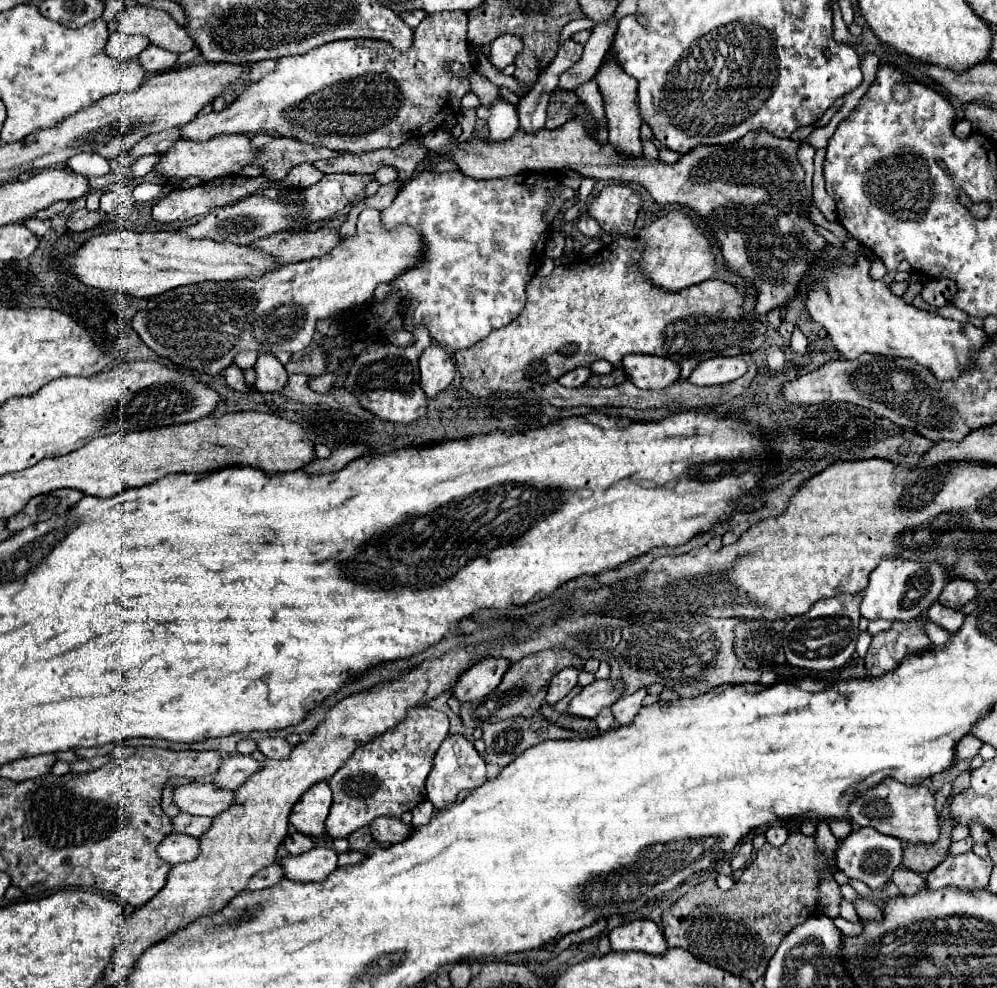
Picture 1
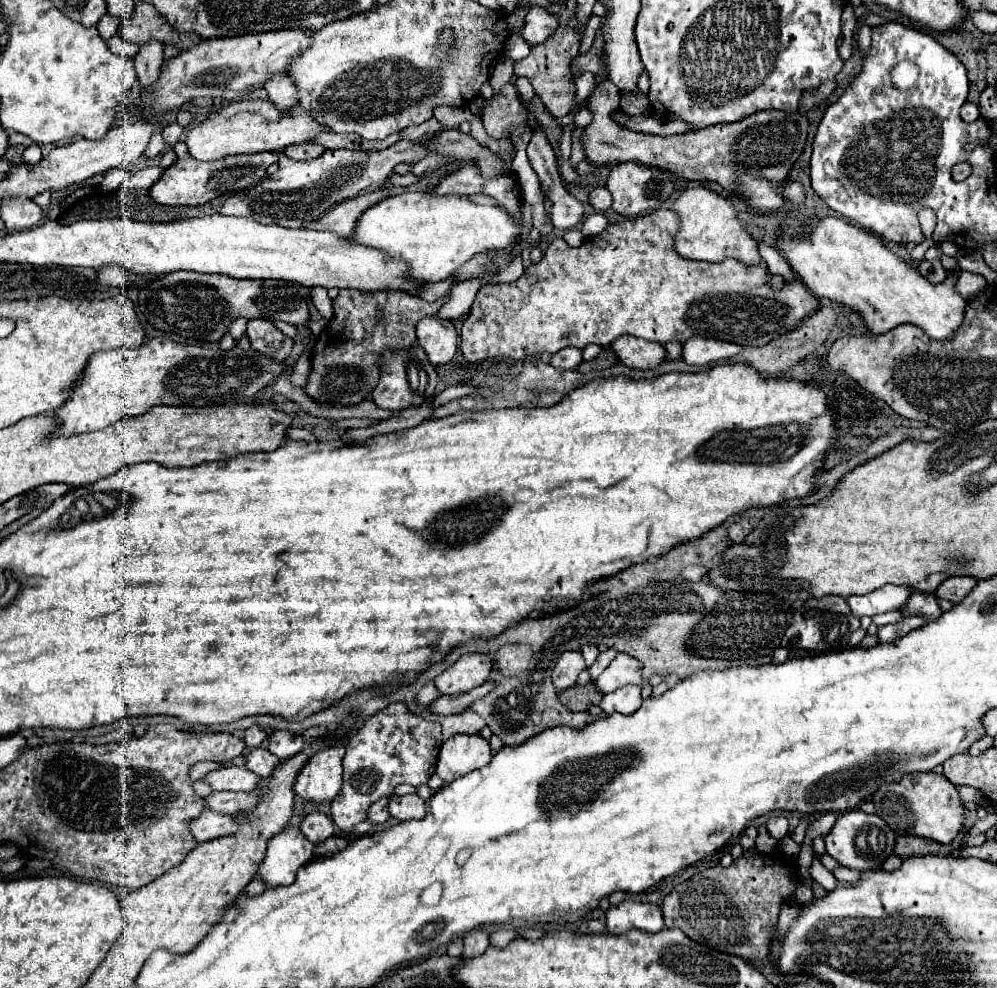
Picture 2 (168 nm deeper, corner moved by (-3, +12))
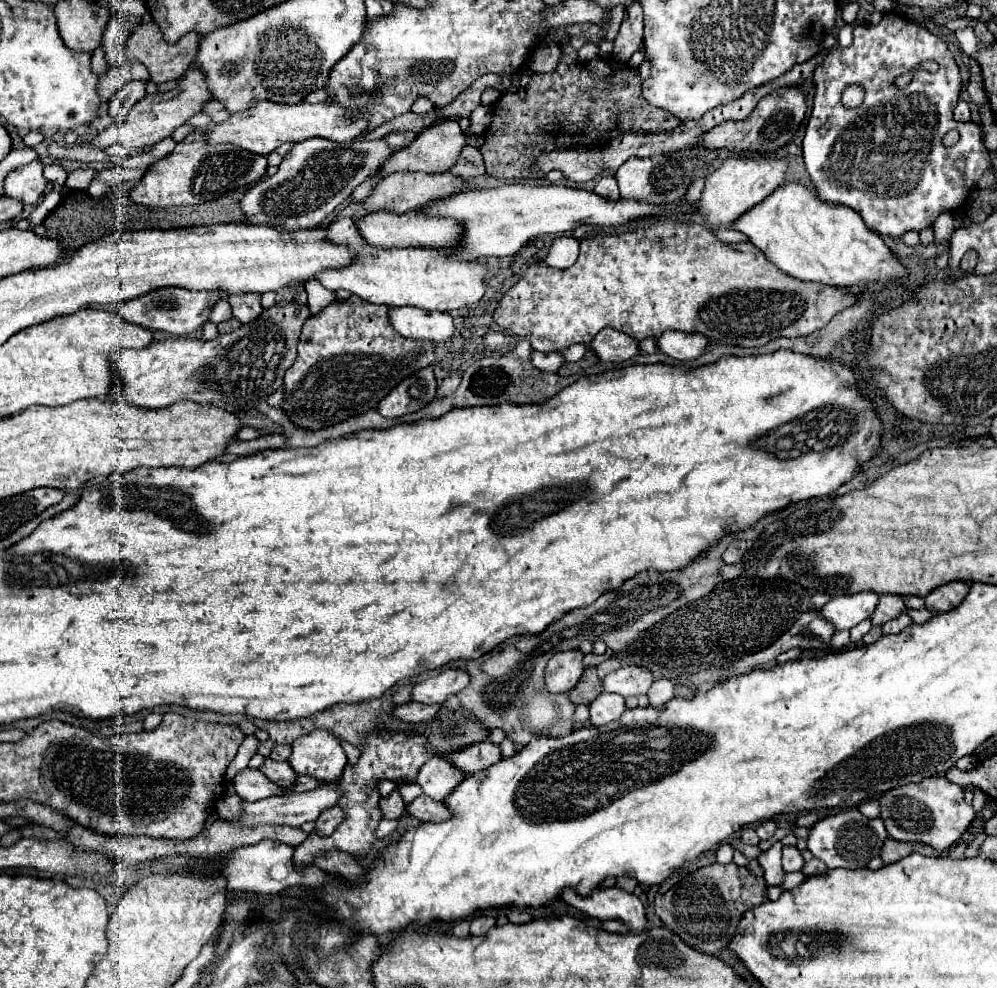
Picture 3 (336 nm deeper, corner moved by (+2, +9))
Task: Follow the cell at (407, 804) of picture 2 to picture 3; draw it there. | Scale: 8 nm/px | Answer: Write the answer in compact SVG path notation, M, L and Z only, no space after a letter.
M419 795L413 803L405 805L405 809L411 817L419 819L421 823L423 821L445 821L445 819L449 819L449 811L439 801L433 801L427 795Z

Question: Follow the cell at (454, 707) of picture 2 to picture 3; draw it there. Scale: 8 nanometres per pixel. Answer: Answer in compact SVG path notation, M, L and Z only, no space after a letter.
M405 703L395 709L395 715L407 723L425 723L433 719L445 705L421 705L421 703Z

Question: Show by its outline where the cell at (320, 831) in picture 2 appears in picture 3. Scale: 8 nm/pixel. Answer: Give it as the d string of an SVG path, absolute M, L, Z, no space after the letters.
M331 807L327 811L323 811L319 815L319 819L315 821L315 833L321 835L321 837L327 837L335 831L335 827L341 823L343 819L343 811L339 807Z

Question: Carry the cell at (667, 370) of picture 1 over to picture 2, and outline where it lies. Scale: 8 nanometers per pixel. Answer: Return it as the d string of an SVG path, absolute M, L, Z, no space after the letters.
M620 336L612 342L612 348L622 364L636 370L656 368L666 356L664 346L638 336Z

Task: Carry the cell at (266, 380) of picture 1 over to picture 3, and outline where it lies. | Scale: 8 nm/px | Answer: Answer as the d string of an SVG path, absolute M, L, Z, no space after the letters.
M241 293L241 295L231 295L227 299L233 307L233 315L241 325L247 325L255 321L255 317L261 315L261 295L259 293Z

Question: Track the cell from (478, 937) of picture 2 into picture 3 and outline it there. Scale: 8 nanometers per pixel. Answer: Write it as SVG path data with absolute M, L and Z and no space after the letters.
M479 915L471 921L471 935L485 935L491 927L495 927L493 915Z

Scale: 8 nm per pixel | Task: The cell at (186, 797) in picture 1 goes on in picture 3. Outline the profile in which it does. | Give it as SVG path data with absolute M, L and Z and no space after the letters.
M249 767L235 775L233 785L235 785L235 793L243 801L259 801L279 793L279 787L271 783L259 769L249 769Z

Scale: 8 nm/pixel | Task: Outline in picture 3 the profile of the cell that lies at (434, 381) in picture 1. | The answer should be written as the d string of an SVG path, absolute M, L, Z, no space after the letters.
M417 307L391 309L391 325L407 339L423 339L433 345L447 345L453 339L453 317L441 311L423 311Z

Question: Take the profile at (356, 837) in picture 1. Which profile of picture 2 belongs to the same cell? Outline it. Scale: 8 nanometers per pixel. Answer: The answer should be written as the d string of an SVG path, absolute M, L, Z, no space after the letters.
M384 796L380 798L376 804L372 804L372 808L368 810L368 820L372 820L374 824L384 824L390 820L390 812L388 812L388 802L390 802L390 796Z

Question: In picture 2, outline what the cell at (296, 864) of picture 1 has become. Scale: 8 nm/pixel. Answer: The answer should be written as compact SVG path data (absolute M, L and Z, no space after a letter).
M286 826L268 844L266 858L258 868L258 876L266 888L288 886L296 880L298 868L312 860L314 844L300 832L298 826Z

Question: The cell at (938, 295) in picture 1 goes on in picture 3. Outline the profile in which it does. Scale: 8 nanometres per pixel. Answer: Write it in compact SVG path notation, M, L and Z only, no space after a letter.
M943 213L937 217L935 225L933 225L933 231L935 231L935 241L937 243L945 243L949 241L949 237L953 235L955 227L953 227L953 217L949 213Z

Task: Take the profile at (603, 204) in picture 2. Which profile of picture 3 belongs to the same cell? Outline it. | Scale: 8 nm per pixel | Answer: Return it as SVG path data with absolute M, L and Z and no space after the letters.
M603 175L603 177L597 181L597 185L595 185L593 191L595 191L599 197L603 197L603 199L619 201L619 189L617 189L617 181L615 181L613 175Z

